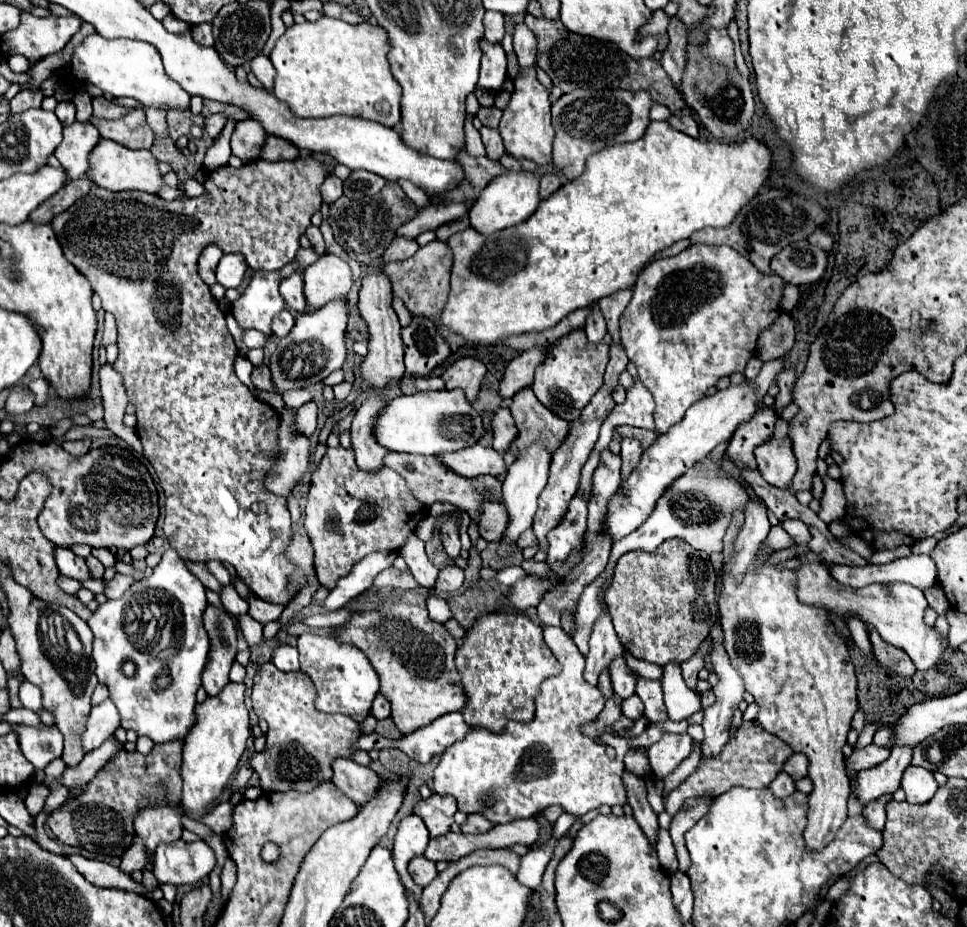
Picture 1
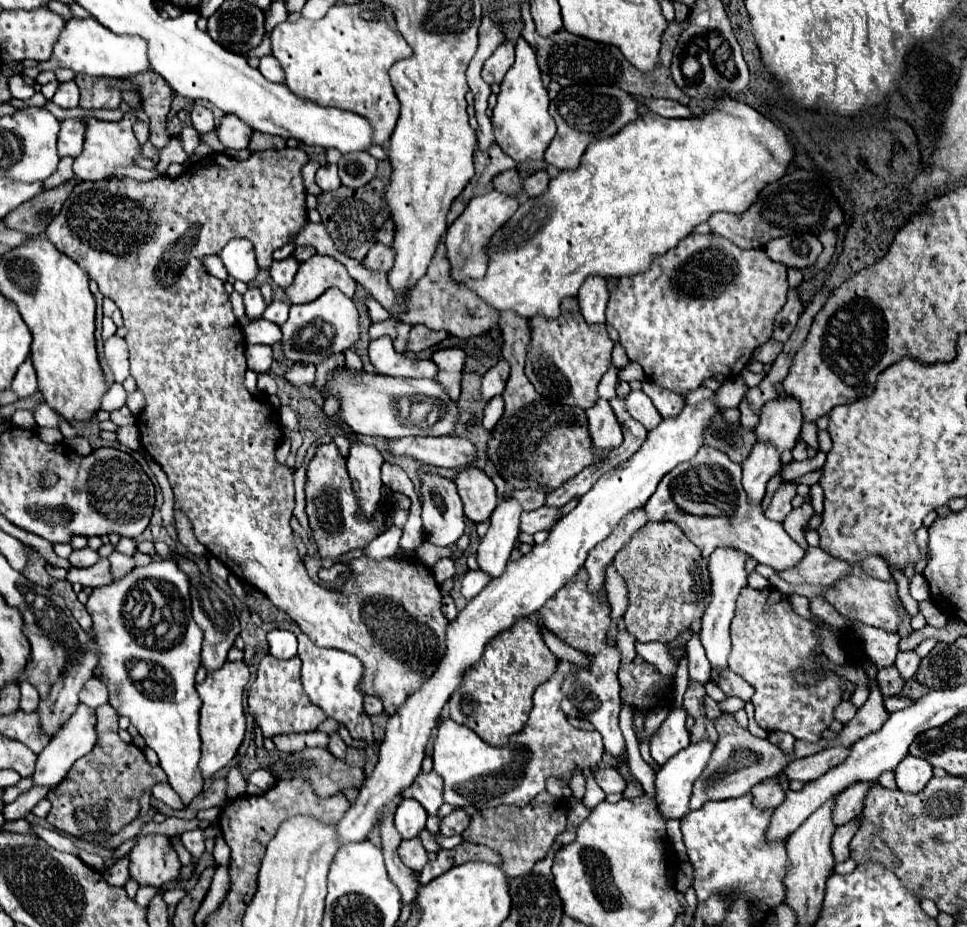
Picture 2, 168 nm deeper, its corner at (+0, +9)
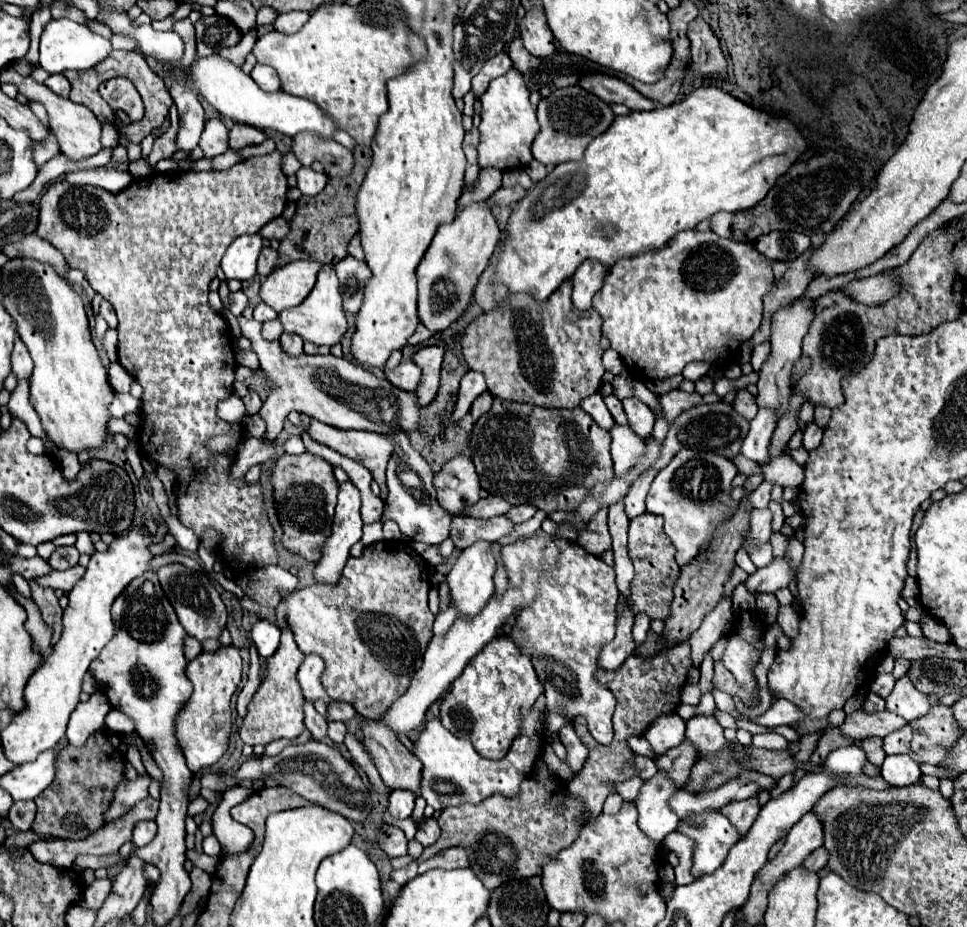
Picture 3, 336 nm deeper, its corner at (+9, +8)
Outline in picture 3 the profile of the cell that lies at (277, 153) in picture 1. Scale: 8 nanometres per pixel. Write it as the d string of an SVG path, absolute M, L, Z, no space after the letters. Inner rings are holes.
M232 124L230 126L230 148L232 150L240 150L240 148L246 148L246 146L256 146L256 144L262 144L266 140L266 134L260 132L258 128L252 128L252 126L244 126L244 124Z

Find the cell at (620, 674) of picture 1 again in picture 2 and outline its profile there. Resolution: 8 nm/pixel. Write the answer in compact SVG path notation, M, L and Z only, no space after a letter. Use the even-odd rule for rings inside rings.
M619 631L617 633L617 647L621 651L621 663L627 665L627 663L631 663L637 657L637 653L635 653L635 639L633 639L631 633Z

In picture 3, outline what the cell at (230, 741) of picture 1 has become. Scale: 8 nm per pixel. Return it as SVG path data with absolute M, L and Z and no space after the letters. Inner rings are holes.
M222 646L216 652L200 652L186 666L186 676L194 684L194 692L184 702L180 714L176 714L176 736L184 752L186 764L196 774L204 766L212 766L228 748L228 736L232 726L230 698L236 692L242 678L242 658L236 646Z

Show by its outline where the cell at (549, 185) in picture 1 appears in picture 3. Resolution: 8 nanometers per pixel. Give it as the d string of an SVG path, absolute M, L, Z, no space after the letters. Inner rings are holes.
M512 186L512 188L498 188L494 194L492 194L492 198L488 198L484 204L486 206L512 206L512 204L516 204L518 200L522 200L526 196L526 190L522 188L522 186Z

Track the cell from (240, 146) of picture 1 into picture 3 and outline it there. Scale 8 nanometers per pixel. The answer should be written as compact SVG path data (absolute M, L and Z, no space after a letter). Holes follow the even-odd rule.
M220 118L208 120L198 144L204 152L204 158L214 158L228 150L228 128Z

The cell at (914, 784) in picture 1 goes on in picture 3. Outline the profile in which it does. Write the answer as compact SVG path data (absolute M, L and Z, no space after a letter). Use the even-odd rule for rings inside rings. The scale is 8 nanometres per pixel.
M896 754L896 756L886 756L880 776L892 786L910 786L910 784L918 782L922 772L910 756Z

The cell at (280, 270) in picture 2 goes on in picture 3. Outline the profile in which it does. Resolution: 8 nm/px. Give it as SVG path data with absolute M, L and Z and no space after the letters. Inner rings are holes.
M264 246L260 252L260 258L258 258L258 274L262 278L266 278L276 268L276 262L278 262L278 252L270 246Z

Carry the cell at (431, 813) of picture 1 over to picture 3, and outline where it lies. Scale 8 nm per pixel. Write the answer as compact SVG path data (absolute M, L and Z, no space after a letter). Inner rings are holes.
M364 720L360 726L362 744L370 754L374 766L392 790L408 788L420 794L420 770L422 764L418 758L384 726L380 720Z

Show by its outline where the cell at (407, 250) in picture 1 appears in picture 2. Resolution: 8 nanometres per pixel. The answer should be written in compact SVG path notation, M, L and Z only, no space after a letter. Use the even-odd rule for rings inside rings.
M377 243L377 245L367 253L367 257L363 259L363 263L365 263L369 269L379 269L379 271L389 271L389 269L393 267L393 261L395 261L395 251L393 251L393 247L383 245L383 243Z

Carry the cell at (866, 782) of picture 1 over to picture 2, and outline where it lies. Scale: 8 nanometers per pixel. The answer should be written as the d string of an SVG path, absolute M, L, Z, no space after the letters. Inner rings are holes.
M857 781L857 783L849 785L845 791L841 791L841 795L837 795L837 805L833 811L835 825L843 825L861 813L865 793L869 793L871 785L875 785L875 783L877 781Z

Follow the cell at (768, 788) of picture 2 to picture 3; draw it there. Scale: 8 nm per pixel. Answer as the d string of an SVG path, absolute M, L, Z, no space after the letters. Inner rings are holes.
M748 798L748 800L740 800L740 802L730 802L728 806L720 808L720 814L724 814L736 826L740 838L750 830L750 826L756 820L758 812L760 812L760 806L758 806L756 798Z

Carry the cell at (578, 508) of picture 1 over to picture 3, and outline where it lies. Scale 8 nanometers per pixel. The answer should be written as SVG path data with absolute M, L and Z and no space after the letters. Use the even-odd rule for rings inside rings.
M454 516L452 526L450 526L450 540L458 550L464 550L472 546L478 540L488 540L494 542L508 532L512 532L512 522L506 516L496 516L488 520L476 520L476 518L464 518L464 516Z

